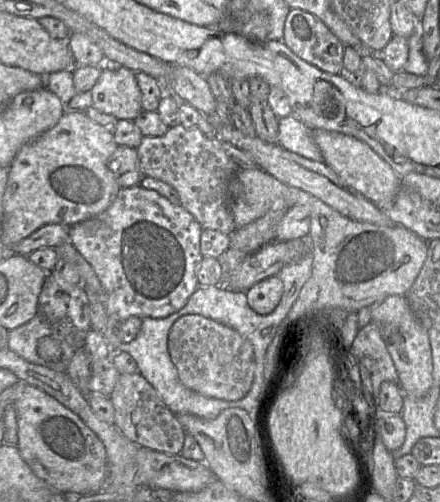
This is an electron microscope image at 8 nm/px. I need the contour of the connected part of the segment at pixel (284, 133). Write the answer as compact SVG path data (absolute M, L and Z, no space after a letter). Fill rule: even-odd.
M293 114L278 119L277 144L305 158L324 162L312 137L312 129Z

